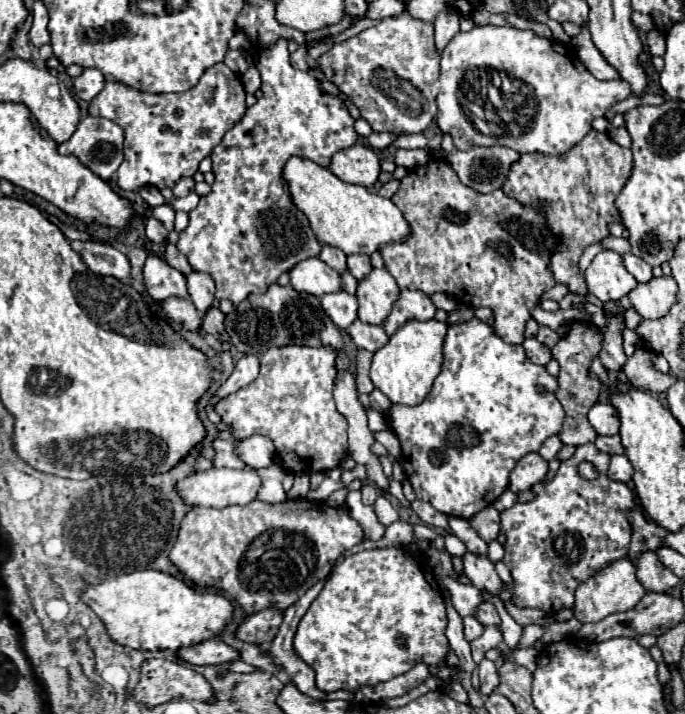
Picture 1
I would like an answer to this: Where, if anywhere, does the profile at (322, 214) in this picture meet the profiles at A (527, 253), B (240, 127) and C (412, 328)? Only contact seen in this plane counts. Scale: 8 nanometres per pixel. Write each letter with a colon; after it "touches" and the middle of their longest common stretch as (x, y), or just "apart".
A: touches (403, 219)
B: touches (291, 197)
C: apart

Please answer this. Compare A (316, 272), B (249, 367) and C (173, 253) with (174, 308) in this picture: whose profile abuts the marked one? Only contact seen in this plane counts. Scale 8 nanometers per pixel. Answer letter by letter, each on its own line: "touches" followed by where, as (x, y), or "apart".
A: apart
B: apart
C: apart

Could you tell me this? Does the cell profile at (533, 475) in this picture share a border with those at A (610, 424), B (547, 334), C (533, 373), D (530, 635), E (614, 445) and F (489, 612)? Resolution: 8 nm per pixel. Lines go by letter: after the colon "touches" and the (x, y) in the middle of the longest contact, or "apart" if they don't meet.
A: apart
B: apart
C: touches (515, 465)
D: apart
E: apart
F: apart

